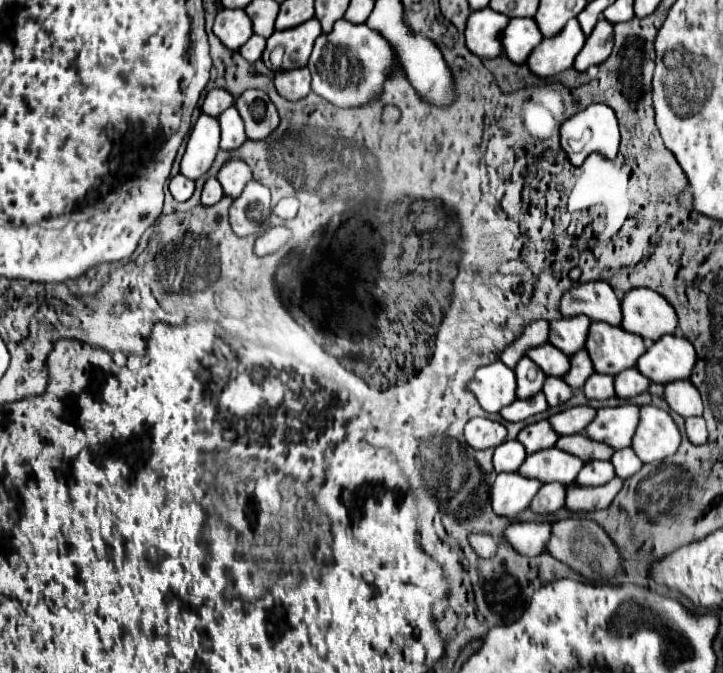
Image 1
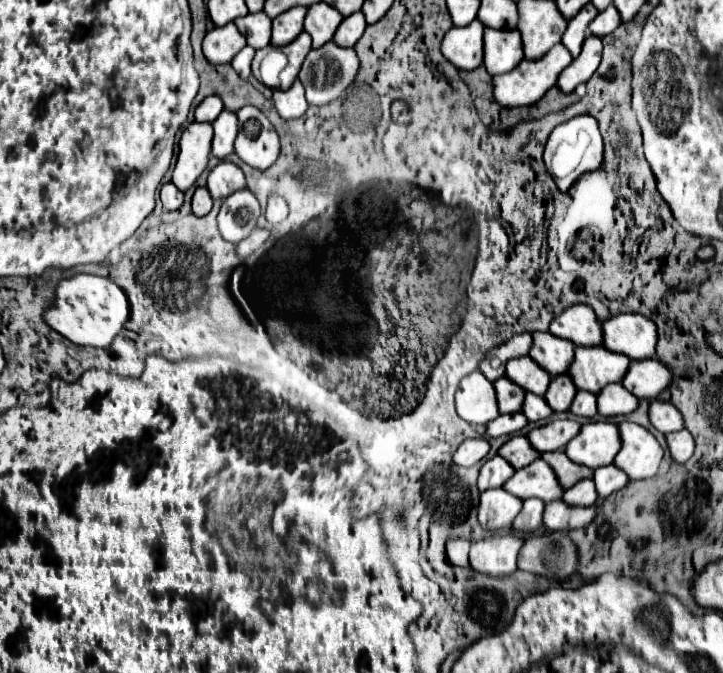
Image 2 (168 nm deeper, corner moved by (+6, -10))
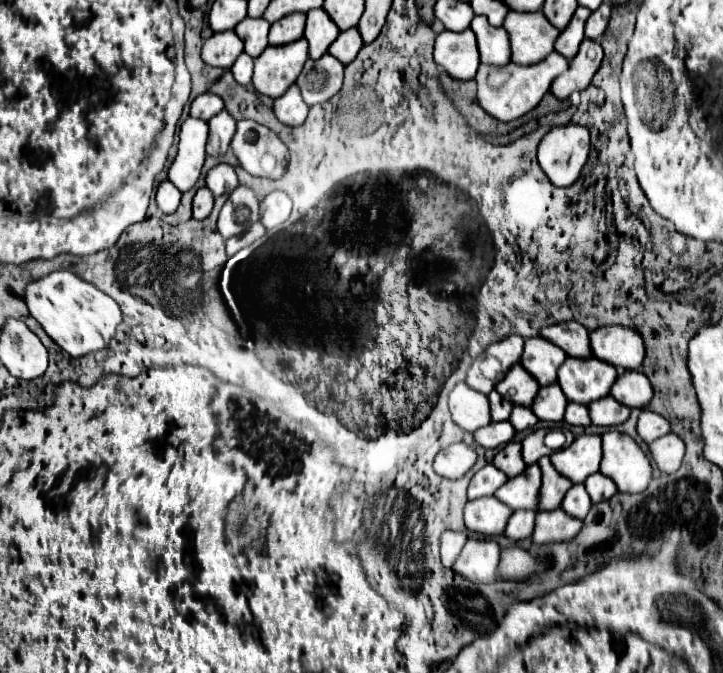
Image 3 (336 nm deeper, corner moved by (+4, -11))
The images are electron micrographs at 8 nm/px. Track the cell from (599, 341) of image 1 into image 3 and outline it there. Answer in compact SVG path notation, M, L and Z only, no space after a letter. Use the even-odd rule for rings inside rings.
M592 356L586 360L568 358L558 370L558 386L562 388L568 402L588 406L602 396L608 396L610 384L616 380L616 368Z

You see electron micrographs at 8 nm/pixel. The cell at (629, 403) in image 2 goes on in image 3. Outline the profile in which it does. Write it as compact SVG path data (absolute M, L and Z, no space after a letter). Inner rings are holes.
M604 396L602 400L592 402L588 406L588 412L594 426L618 426L630 416L630 408L618 404L616 400L612 400L612 396Z

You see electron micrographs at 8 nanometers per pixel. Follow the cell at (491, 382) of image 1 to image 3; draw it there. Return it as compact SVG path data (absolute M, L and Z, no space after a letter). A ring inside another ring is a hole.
M460 382L448 396L448 406L452 420L466 432L474 432L490 424L488 398L480 392L474 392L466 382Z

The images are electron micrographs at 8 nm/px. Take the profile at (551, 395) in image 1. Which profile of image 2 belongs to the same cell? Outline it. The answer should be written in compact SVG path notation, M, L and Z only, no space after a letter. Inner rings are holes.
M526 393L522 411L524 411L524 415L528 415L528 421L540 421L540 419L546 419L552 415L550 405L540 395L534 395L534 393Z

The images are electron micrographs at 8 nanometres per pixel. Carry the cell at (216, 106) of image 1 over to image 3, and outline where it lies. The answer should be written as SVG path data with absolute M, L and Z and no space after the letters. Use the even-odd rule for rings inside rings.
M202 94L196 96L192 106L190 106L190 116L192 118L200 118L204 122L208 122L212 116L216 116L220 110L224 110L222 98L214 96L214 94Z

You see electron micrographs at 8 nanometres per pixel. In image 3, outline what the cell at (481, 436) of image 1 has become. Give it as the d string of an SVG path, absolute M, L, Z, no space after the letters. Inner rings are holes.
M458 442L436 454L434 472L442 478L458 480L474 466L474 462L476 462L476 452L464 442Z

